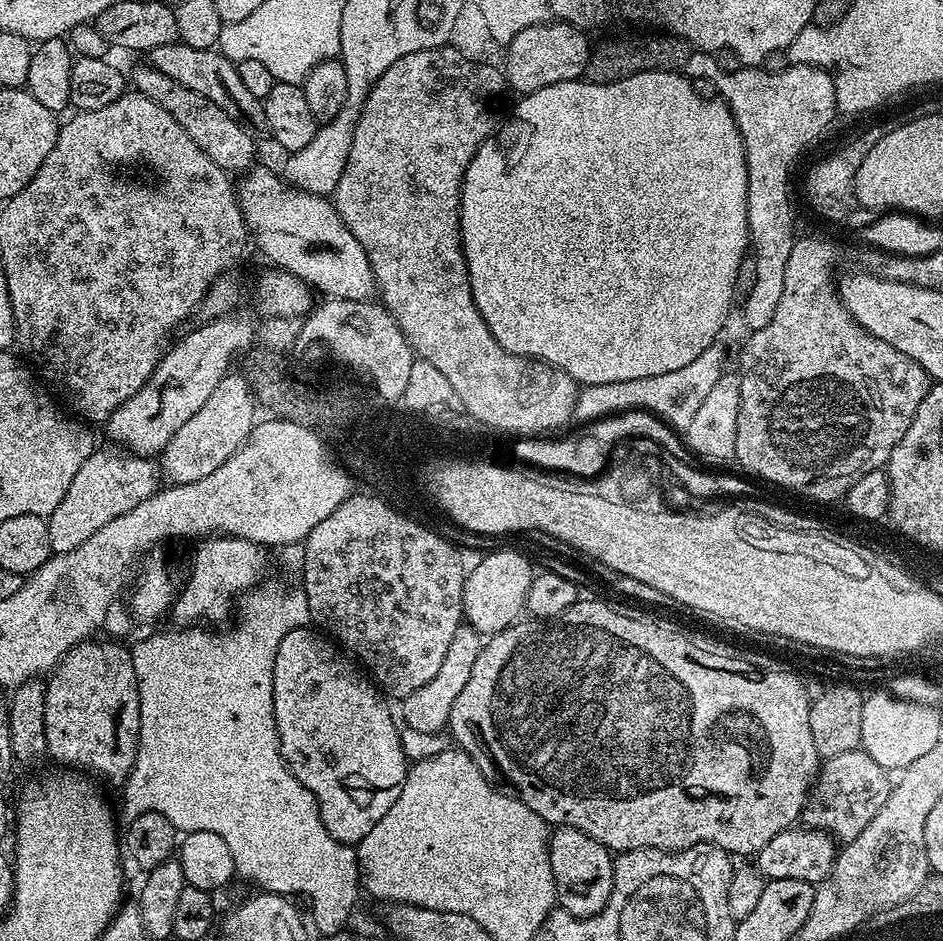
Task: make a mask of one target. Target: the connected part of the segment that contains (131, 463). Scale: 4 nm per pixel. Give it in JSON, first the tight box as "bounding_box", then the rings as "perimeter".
{"bounding_box":[47,448,160,554],"perimeter":[[[120,448],[95,449],[75,474],[70,489],[47,517],[50,544],[54,554],[69,553],[86,542],[95,531],[113,518],[126,514],[159,489],[160,470],[149,457],[137,456]]]}

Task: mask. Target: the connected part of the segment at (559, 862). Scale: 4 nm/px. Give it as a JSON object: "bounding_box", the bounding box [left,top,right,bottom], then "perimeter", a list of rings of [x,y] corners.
{"bounding_box":[548,827,614,916],"perimeter":[[[557,827],[548,842],[550,870],[554,870],[556,903],[575,916],[596,916],[606,906],[614,890],[614,856],[582,830]]]}

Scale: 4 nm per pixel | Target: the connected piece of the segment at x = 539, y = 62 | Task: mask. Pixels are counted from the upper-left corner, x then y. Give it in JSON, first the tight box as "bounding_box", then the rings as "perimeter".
{"bounding_box":[502,22,590,94],"perimeter":[[[543,22],[528,26],[506,45],[508,57],[502,63],[507,87],[516,94],[542,90],[554,82],[581,79],[588,71],[590,43],[581,29],[563,22]]]}

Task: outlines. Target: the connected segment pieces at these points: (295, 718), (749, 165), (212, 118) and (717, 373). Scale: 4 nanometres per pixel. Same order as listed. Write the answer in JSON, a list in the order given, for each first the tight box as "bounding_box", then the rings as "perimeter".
[{"bounding_box":[274,626,410,846],"perimeter":[[[308,626],[295,628],[282,638],[282,642],[278,642],[278,654],[274,658],[274,718],[280,739],[280,753],[286,766],[294,774],[294,778],[298,778],[298,782],[302,782],[302,786],[306,786],[306,790],[314,794],[326,830],[330,830],[332,837],[343,844],[355,846],[362,838],[366,838],[366,834],[370,834],[370,830],[374,830],[374,826],[384,817],[386,810],[394,806],[398,794],[402,794],[402,786],[408,777],[410,761],[402,750],[398,720],[396,724],[391,710],[384,705],[383,699],[385,700],[385,697],[378,691],[377,685],[331,639],[325,638],[319,631]]]},{"bounding_box":[716,64,838,332],"perimeter":[[[793,64],[785,66],[781,72],[763,72],[765,69],[760,66],[736,66],[733,72],[720,72],[716,76],[716,88],[729,110],[734,114],[734,122],[738,126],[738,130],[742,134],[742,142],[744,143],[744,153],[746,154],[746,210],[748,211],[748,239],[750,241],[751,257],[750,268],[752,264],[752,289],[748,292],[748,297],[744,300],[744,324],[748,330],[757,332],[762,330],[762,326],[766,326],[766,322],[770,322],[770,318],[774,318],[774,309],[778,307],[778,301],[782,299],[782,285],[786,279],[786,261],[790,258],[790,250],[796,245],[798,239],[798,231],[796,232],[796,220],[792,217],[792,200],[788,197],[788,171],[792,168],[792,163],[799,158],[804,152],[807,144],[812,144],[824,131],[828,128],[828,123],[838,116],[836,110],[836,91],[834,90],[834,82],[830,73],[825,72],[823,68],[815,68],[814,65]]]},{"bounding_box":[130,62,257,174],"perimeter":[[[141,62],[133,70],[132,76],[130,72],[130,84],[135,91],[150,98],[150,102],[158,102],[158,106],[162,106],[162,110],[170,113],[174,122],[178,122],[178,126],[182,126],[186,130],[186,134],[190,134],[190,138],[194,138],[194,142],[198,142],[201,150],[222,171],[229,174],[243,174],[257,163],[256,144],[252,141],[255,140],[253,133],[238,126],[238,122],[234,122],[234,118],[230,118],[230,114],[218,110],[218,106],[214,106],[214,102],[210,102],[210,98],[186,90],[186,86],[174,82],[174,78],[162,74],[162,70],[154,70],[152,65],[147,62]]]},{"bounding_box":[574,342,725,430],"perimeter":[[[717,342],[706,346],[694,362],[682,366],[679,370],[670,370],[670,374],[651,376],[650,378],[634,378],[630,382],[606,382],[605,384],[586,384],[576,393],[574,417],[580,422],[601,420],[613,417],[617,413],[644,409],[659,416],[665,424],[675,430],[683,430],[690,426],[694,413],[702,407],[706,394],[714,390],[718,378],[725,375],[723,343]]]}]

